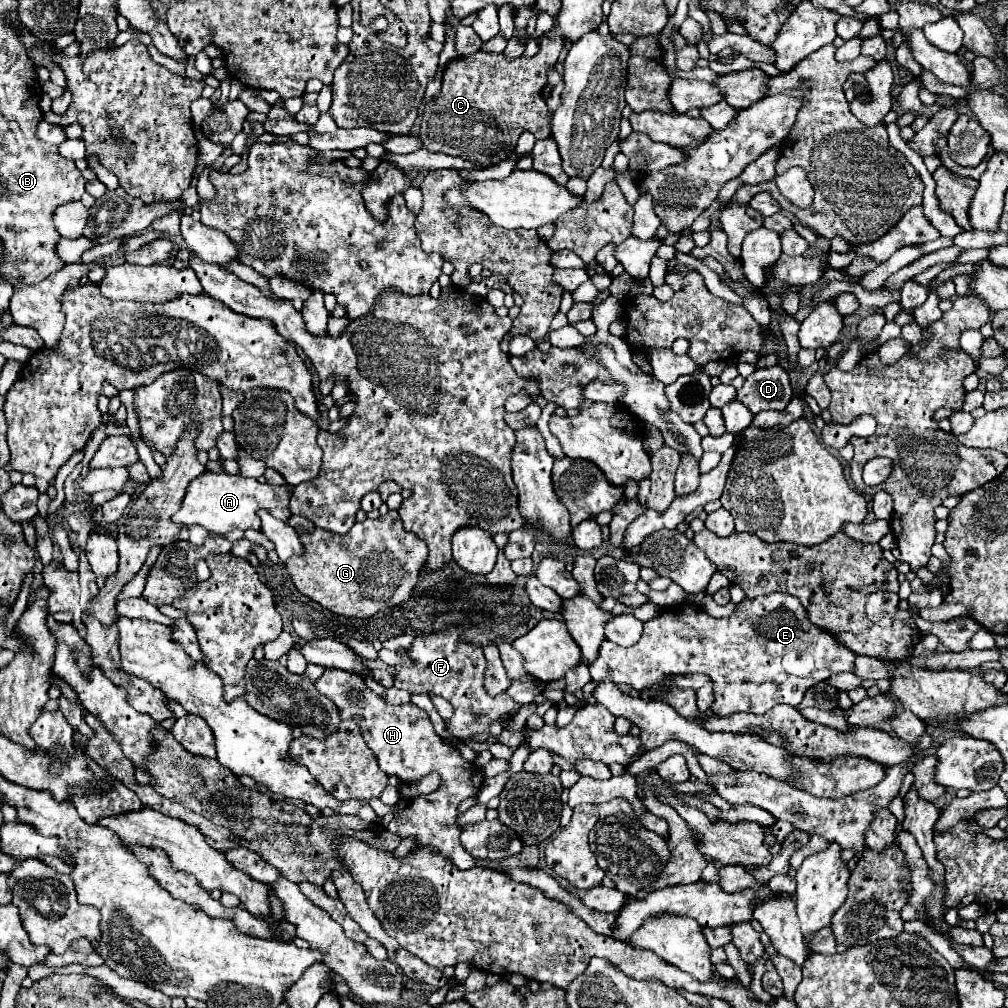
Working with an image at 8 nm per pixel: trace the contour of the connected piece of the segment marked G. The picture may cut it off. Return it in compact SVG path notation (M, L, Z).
M395 510L387 512L385 516L379 516L377 520L367 518L363 522L355 522L355 526L347 534L333 534L321 528L315 528L313 532L307 532L305 528L295 530L301 538L305 552L303 556L291 556L285 562L293 584L307 598L345 618L371 618L381 610L407 602L413 588L417 586L419 570L427 560L427 546L417 536L403 530L403 522Z

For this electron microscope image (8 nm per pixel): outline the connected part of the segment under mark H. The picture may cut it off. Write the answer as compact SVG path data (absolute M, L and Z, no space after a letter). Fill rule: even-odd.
M327 668L315 686L323 696L331 698L339 706L339 714L343 720L351 720L355 716L363 718L359 724L361 734L367 746L377 756L379 768L385 774L395 774L401 782L417 782L429 772L441 774L443 784L439 786L439 790L427 796L413 798L407 804L407 808L399 816L395 816L395 820L391 820L387 830L397 834L401 840L415 838L419 844L417 848L429 848L441 854L459 870L473 868L473 858L463 850L459 842L461 828L457 826L457 806L461 800L479 794L483 784L483 770L473 762L463 760L451 742L443 742L435 734L433 724L425 710L417 708L415 704L393 706L383 702L377 694L373 694L365 686L365 682L357 674L351 674L347 670Z

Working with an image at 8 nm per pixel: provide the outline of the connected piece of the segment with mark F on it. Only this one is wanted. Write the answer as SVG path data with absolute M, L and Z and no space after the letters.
M451 624L445 630L419 634L413 640L407 656L415 664L405 666L395 674L395 688L403 688L411 694L445 698L453 706L453 716L445 720L445 724L457 740L467 740L475 734L487 734L493 720L501 720L503 728L507 728L511 718L517 714L517 702L507 692L499 696L489 696L485 692L483 678L487 670L487 660L483 656L483 650L471 642L461 640L457 624Z

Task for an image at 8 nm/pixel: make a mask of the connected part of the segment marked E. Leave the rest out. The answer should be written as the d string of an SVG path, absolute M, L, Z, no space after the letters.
M773 592L755 600L745 598L731 616L723 618L712 617L705 610L701 610L701 606L693 606L693 602L675 604L643 624L641 640L635 646L621 648L617 644L603 642L599 658L589 668L593 682L603 680L603 674L609 672L611 682L629 684L635 690L643 690L645 686L651 686L675 674L709 674L715 690L715 702L711 710L717 716L729 716L735 712L765 714L777 704L797 706L803 700L805 692L817 682L837 672L851 672L853 660L855 654L849 654L849 650L837 644L837 640L833 640L831 634L817 630L817 626L813 626L809 618L805 618L805 608L799 604L795 596L785 592Z

